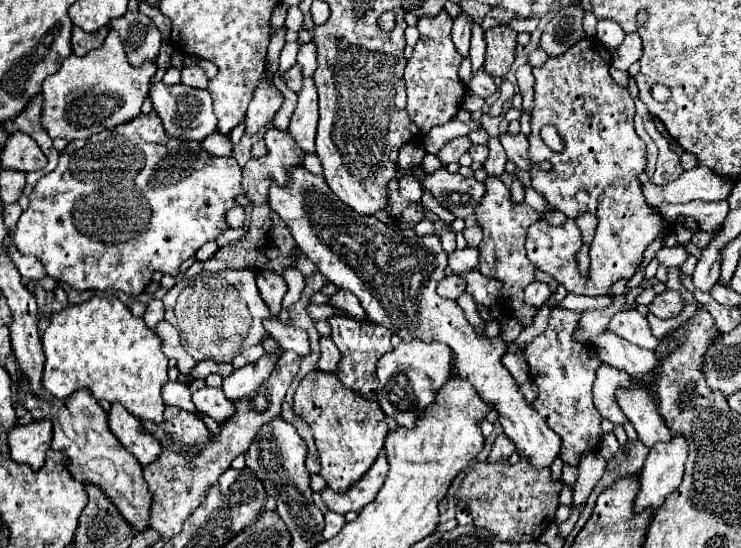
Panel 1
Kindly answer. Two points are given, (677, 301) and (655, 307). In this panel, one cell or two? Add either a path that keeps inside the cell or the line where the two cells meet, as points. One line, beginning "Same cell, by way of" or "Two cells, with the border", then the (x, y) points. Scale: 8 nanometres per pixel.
Same cell, by way of (666, 308)

